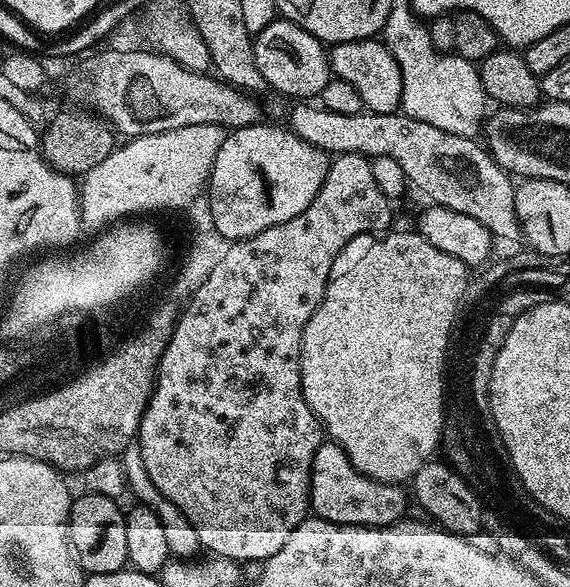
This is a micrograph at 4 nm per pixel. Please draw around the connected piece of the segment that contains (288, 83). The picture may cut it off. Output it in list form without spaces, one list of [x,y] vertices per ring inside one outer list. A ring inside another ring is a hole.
[[[276,20],[269,22],[253,38],[255,64],[261,73],[262,83],[266,87],[278,90],[293,100],[313,100],[327,88],[331,77],[329,68],[329,50],[311,32],[299,28],[294,22]]]

